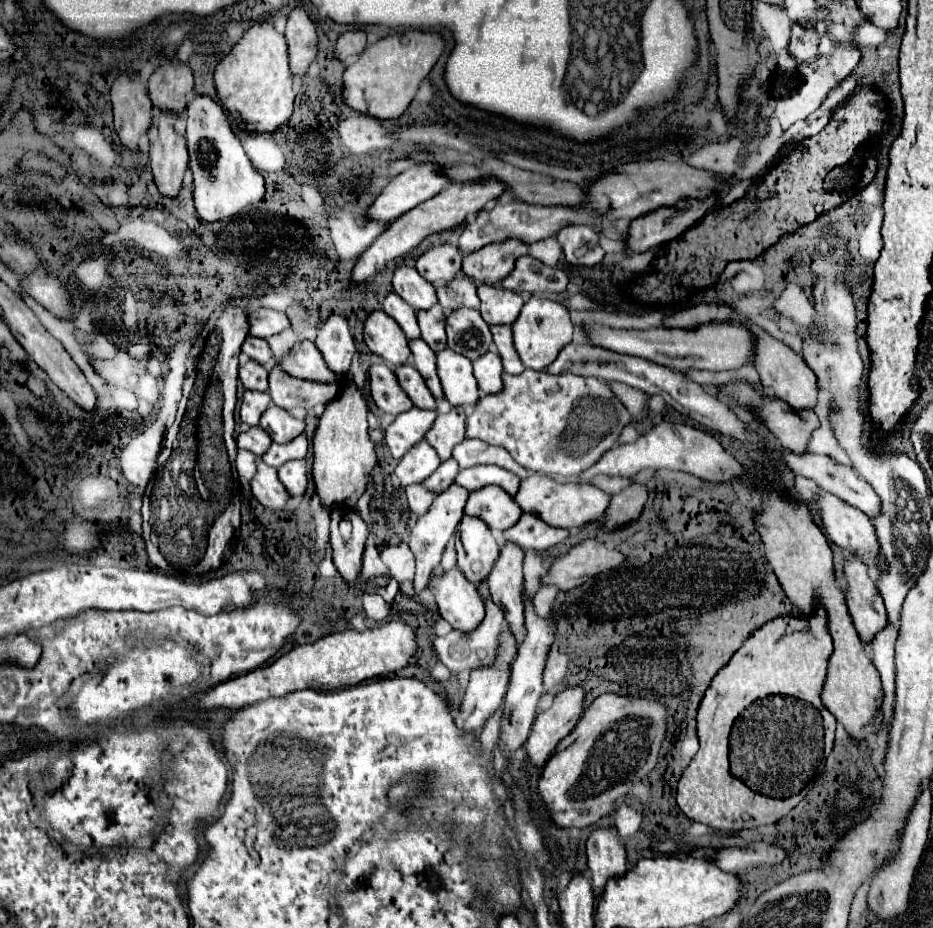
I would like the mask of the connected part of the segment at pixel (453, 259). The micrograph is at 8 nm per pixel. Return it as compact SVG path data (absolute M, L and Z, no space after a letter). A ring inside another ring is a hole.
M445 243L441 247L427 249L425 255L417 259L417 271L421 277L425 277L429 283L449 283L459 271L461 271L461 259L459 251L455 251L453 245Z

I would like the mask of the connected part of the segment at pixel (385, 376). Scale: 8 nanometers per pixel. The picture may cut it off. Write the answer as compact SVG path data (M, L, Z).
M371 365L371 395L377 407L389 415L405 413L413 407L409 395L401 389L395 371L389 365Z

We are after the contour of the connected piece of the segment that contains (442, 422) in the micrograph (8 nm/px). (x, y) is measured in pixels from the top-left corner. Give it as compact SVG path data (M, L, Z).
M453 407L449 413L437 415L433 427L427 431L425 439L439 453L441 461L447 461L453 447L465 439L465 417L463 407Z

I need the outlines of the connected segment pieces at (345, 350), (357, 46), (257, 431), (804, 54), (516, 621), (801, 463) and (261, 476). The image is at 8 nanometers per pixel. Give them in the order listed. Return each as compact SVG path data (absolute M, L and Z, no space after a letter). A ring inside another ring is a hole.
M329 315L317 329L315 347L321 351L325 365L335 375L345 375L349 371L355 345L347 325L347 319L341 315Z
M345 31L337 41L335 53L341 61L351 61L365 49L365 43L367 43L365 31Z
M249 427L249 429L239 433L237 445L255 453L255 455L263 455L271 445L271 437L261 427Z
M795 23L793 33L791 33L791 43L789 43L789 53L803 63L807 59L815 59L823 35L825 35L825 31Z
M517 543L501 545L499 559L495 561L491 575L487 577L493 603L497 603L503 609L509 629L515 633L517 643L521 643L525 635L523 599L521 599L523 557L525 553Z
M789 449L781 451L781 463L785 467L789 467L795 475L801 475L801 477L807 477L807 479L813 479L823 491L829 491L833 495L839 495L843 501L847 501L849 505L853 507L859 507L865 515L875 515L875 511L879 511L879 497L875 495L875 491L871 491L871 485L867 481L863 481L861 477L855 475L855 471L847 465L841 465L837 461L833 461L831 457L827 455L815 455L811 451L805 451L803 455L795 455L791 453Z
M259 461L257 467L259 467L259 471L251 481L251 489L253 489L255 499L273 511L287 509L291 495L287 493L287 489L279 481L277 471L273 467L267 467L263 461Z

